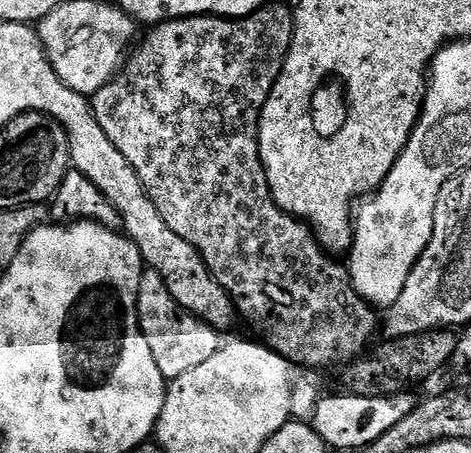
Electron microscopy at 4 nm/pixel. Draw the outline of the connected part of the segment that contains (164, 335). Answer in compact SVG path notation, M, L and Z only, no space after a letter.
M146 269L141 276L137 319L143 336L151 347L151 356L155 356L155 364L167 380L183 376L183 372L191 372L191 368L199 368L199 364L211 360L211 356L215 356L215 352L223 345L222 335L188 310L182 310L165 287L165 281L161 279L159 272L151 269Z

